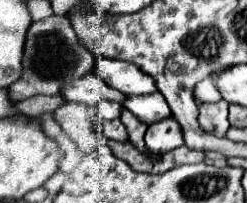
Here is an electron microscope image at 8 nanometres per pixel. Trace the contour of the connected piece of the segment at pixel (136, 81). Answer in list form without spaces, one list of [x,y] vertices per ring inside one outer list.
[[[97,59],[95,73],[109,87],[125,95],[143,95],[157,91],[153,79],[149,79],[149,75],[143,75],[143,71],[137,71],[133,63],[121,63],[115,59]]]

